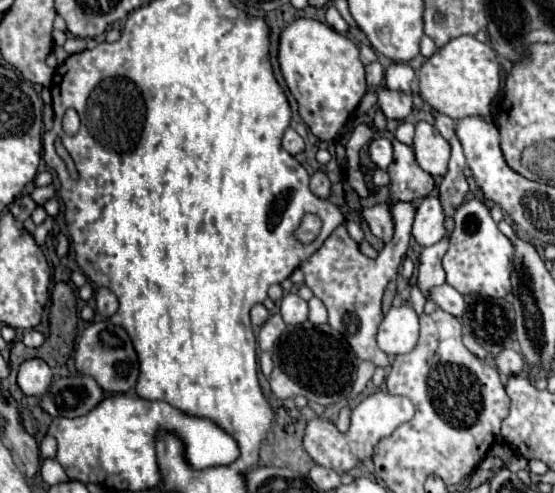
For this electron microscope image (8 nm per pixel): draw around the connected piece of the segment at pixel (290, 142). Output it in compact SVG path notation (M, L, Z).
M288 129L282 137L282 147L290 153L290 155L298 155L300 151L304 151L304 139L294 131L294 129Z

